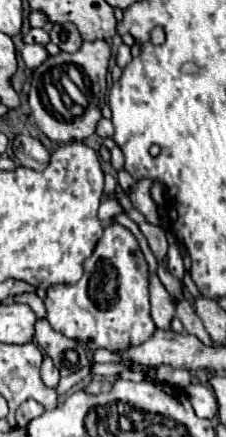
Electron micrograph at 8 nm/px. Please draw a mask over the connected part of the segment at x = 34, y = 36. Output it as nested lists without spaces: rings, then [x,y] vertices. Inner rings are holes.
[[[30,29],[26,35],[24,35],[24,43],[42,43],[46,45],[50,41],[48,33],[44,29]]]

